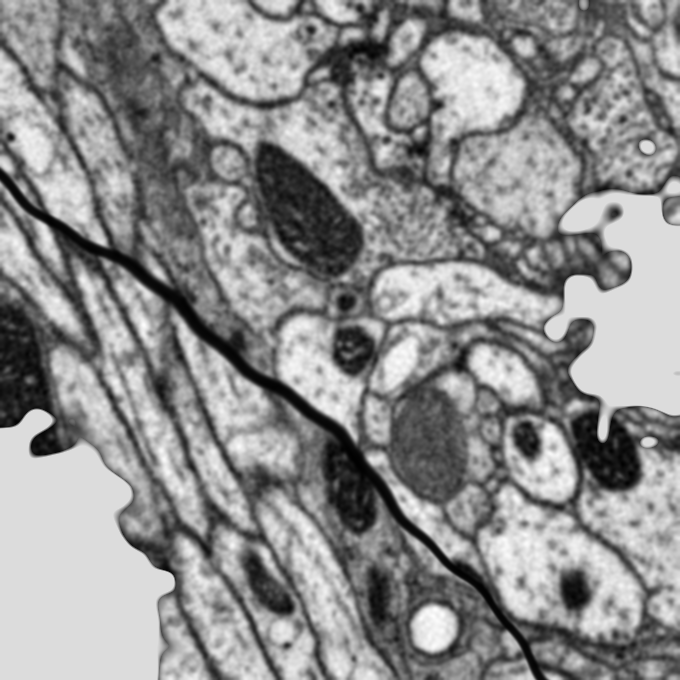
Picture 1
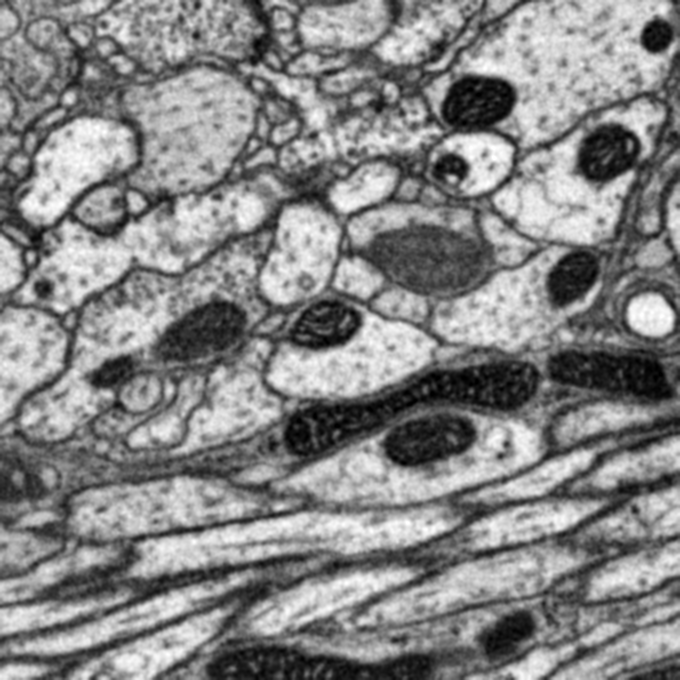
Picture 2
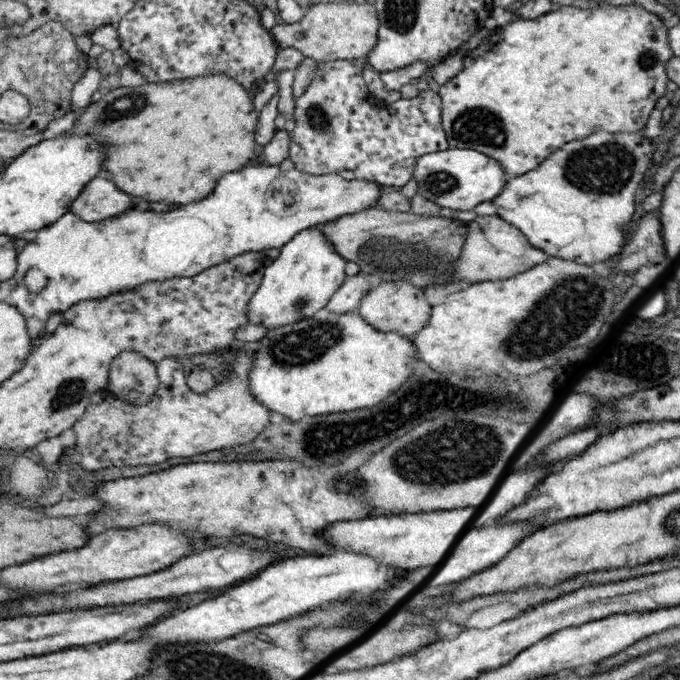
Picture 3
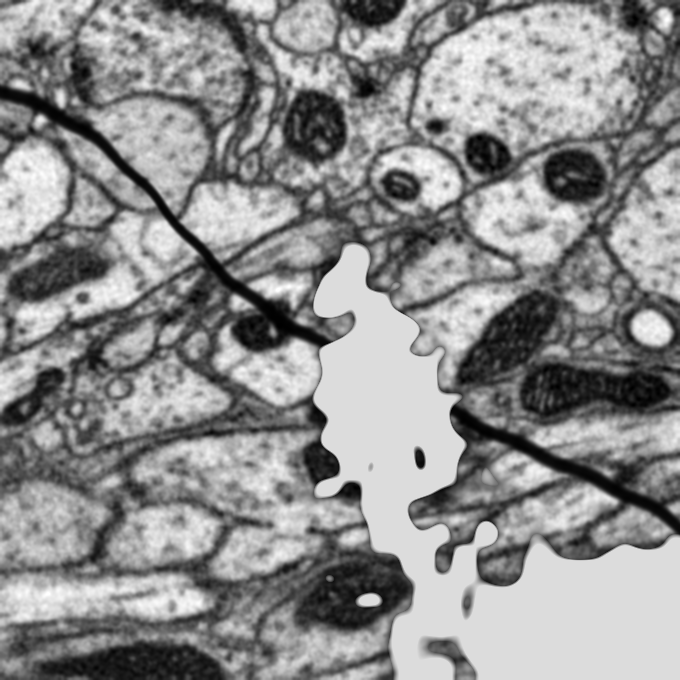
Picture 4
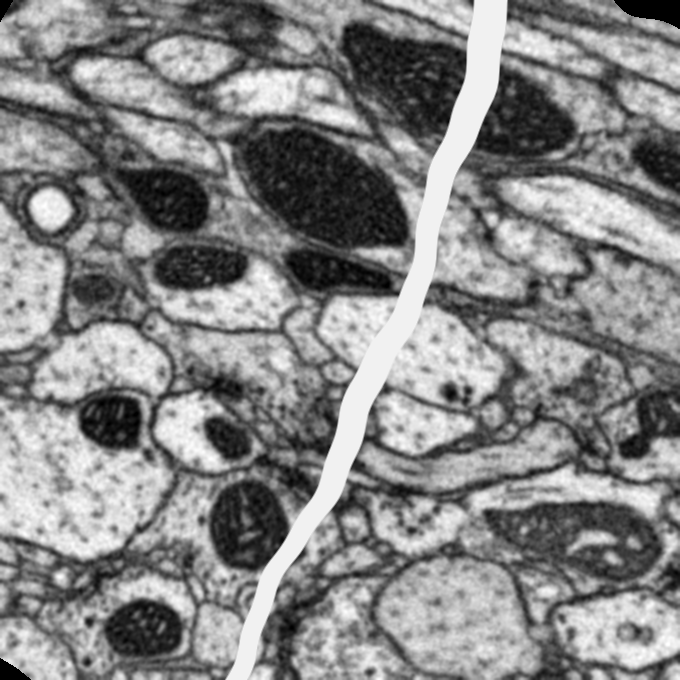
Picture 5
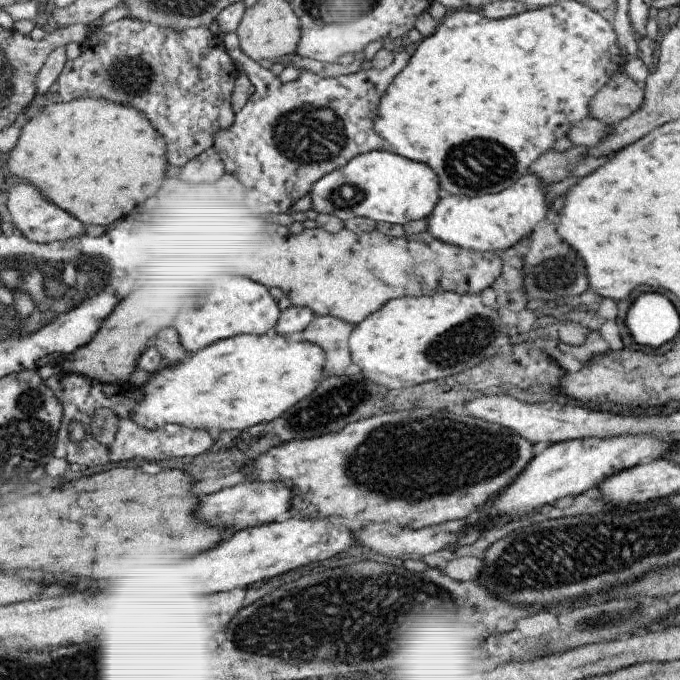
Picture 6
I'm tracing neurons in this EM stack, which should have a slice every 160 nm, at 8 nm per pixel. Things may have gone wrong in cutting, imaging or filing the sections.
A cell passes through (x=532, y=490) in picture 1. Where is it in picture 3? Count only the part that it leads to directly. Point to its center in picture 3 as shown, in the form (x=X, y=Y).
(x=458, y=178)

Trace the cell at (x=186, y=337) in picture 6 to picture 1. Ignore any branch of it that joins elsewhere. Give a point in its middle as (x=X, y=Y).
(x=451, y=294)

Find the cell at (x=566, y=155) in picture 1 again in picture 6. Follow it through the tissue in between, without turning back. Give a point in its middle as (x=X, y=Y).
(x=102, y=159)

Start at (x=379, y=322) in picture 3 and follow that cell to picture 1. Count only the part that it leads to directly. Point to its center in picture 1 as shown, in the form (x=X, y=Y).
(x=376, y=415)

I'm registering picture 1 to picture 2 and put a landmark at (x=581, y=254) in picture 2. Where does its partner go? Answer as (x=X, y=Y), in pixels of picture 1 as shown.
(x=468, y=564)

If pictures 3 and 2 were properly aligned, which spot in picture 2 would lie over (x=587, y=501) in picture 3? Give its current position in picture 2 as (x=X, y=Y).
(x=597, y=509)

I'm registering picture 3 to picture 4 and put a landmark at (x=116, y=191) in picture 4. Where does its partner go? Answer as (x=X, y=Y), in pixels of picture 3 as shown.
(x=114, y=191)

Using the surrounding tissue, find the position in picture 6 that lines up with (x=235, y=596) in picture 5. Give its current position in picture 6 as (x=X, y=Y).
(x=286, y=70)

